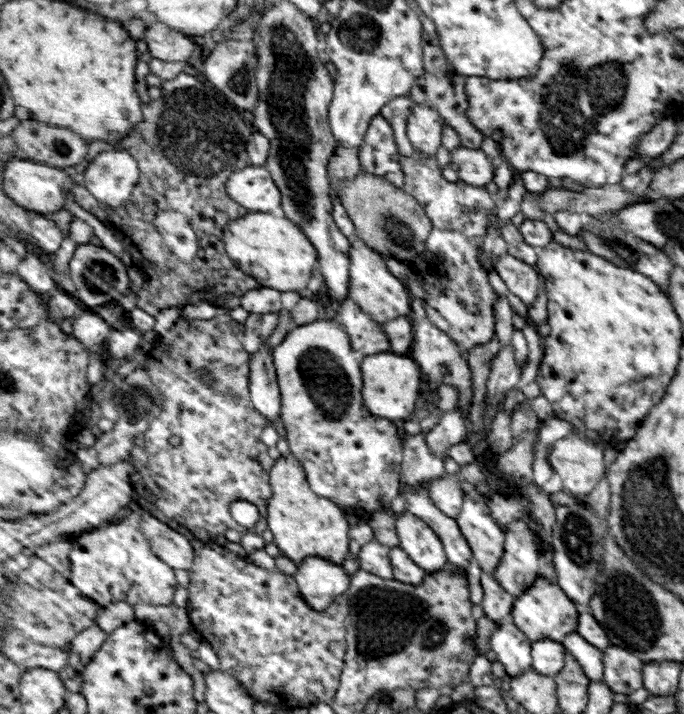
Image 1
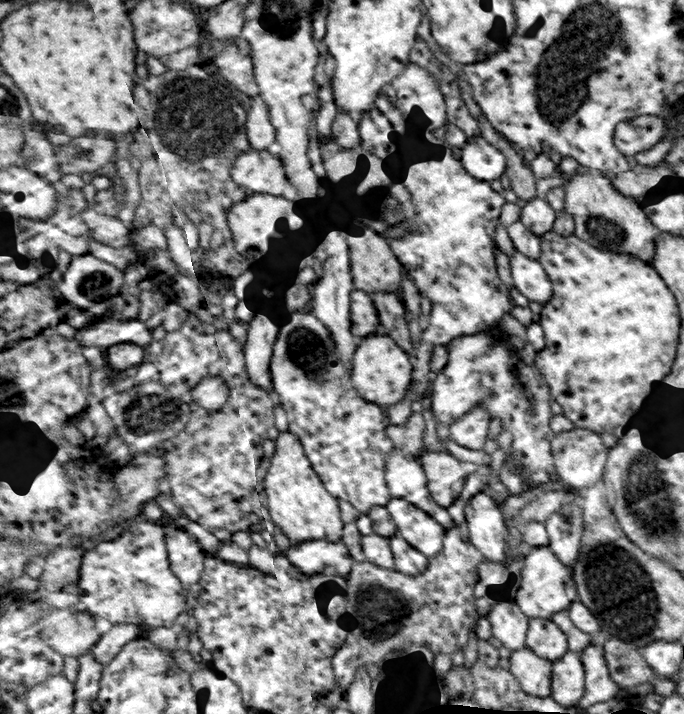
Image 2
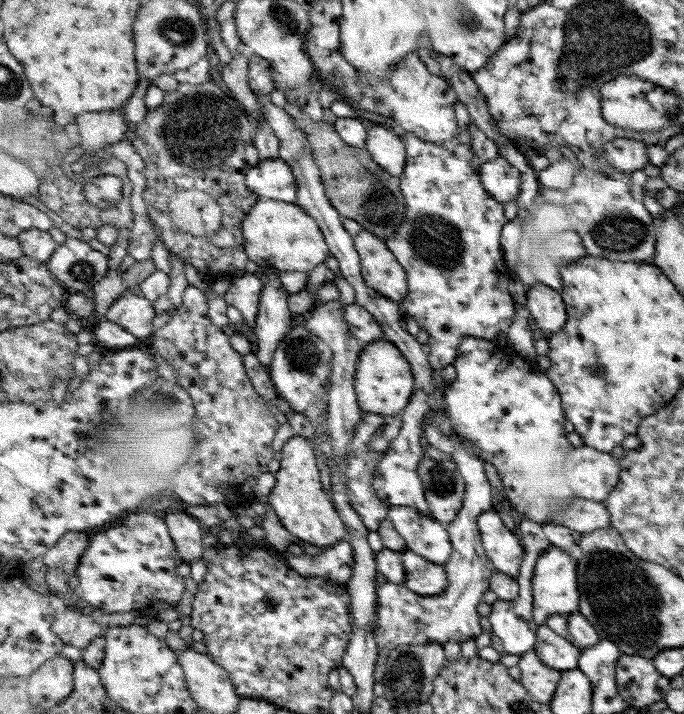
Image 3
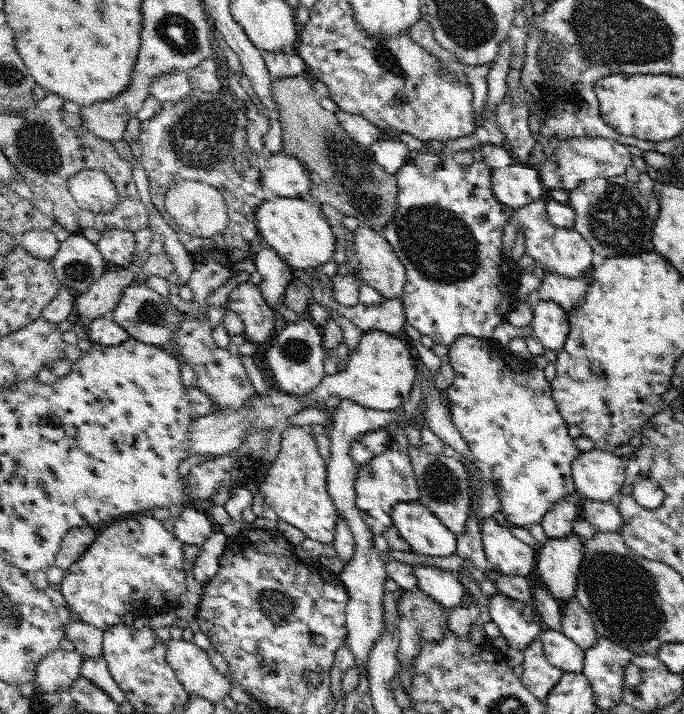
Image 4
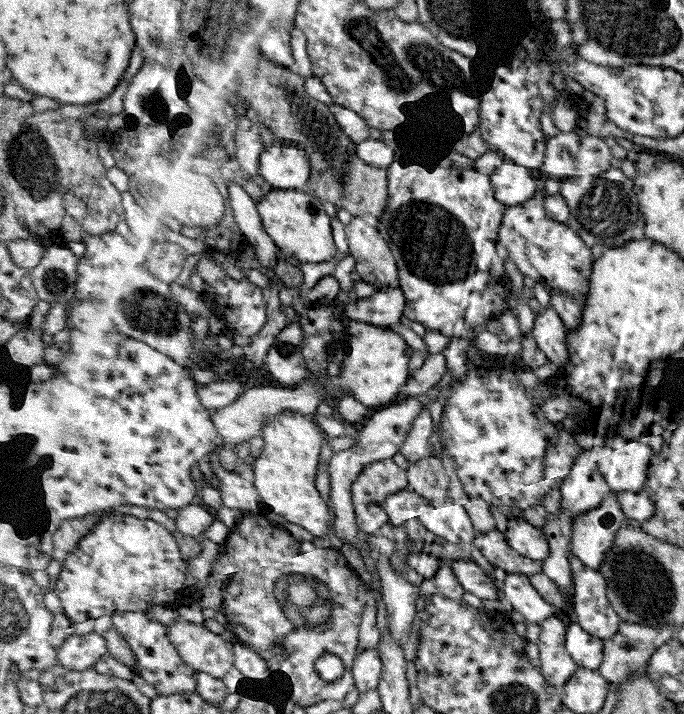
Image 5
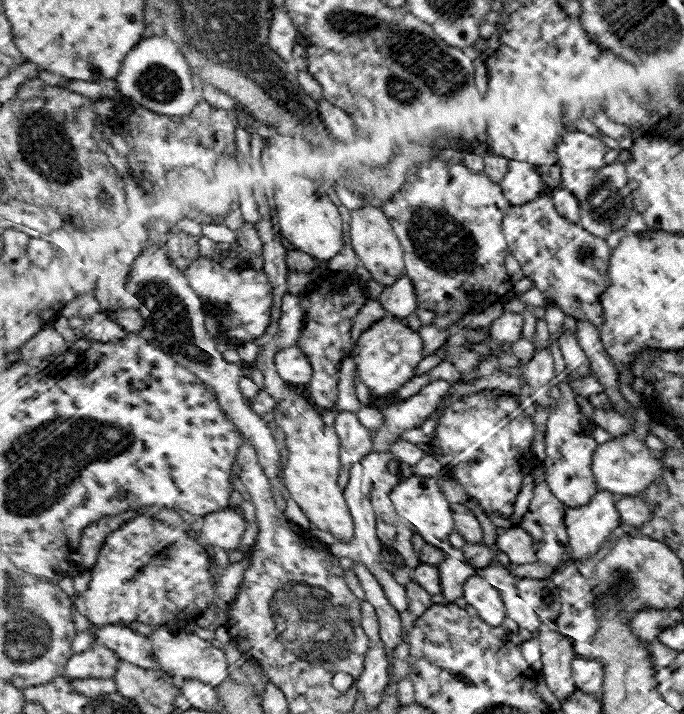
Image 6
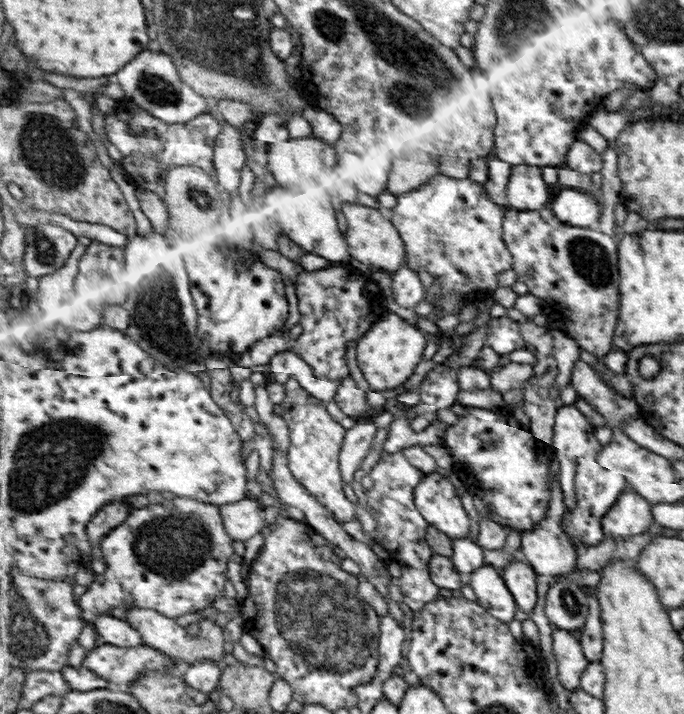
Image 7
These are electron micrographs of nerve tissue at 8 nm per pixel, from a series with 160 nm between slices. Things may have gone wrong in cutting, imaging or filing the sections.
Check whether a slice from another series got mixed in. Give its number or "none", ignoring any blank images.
none

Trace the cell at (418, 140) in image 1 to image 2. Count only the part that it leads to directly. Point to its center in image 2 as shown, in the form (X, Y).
(418, 95)

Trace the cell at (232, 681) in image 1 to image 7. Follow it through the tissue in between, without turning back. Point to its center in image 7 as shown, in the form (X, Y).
(161, 633)

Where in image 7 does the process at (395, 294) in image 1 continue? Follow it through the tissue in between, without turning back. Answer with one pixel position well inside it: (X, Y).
(375, 243)

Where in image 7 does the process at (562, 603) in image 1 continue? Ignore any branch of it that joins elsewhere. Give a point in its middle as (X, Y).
(632, 514)

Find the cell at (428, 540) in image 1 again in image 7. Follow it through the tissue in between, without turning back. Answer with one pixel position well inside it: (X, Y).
(436, 498)

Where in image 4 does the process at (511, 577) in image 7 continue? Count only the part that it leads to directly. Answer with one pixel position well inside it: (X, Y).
(519, 622)

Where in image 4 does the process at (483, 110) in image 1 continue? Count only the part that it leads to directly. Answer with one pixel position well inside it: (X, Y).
(615, 22)

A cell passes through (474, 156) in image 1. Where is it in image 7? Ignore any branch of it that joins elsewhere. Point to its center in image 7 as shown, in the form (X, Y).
(527, 191)

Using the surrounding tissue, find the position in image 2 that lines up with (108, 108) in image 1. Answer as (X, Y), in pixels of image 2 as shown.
(112, 120)

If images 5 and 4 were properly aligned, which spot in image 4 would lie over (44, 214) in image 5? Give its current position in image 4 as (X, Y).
(60, 202)

